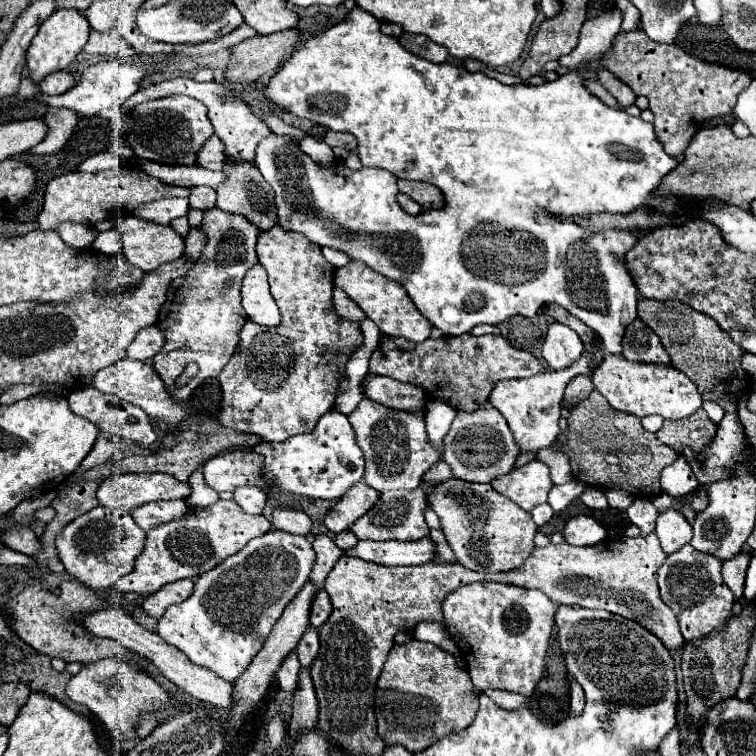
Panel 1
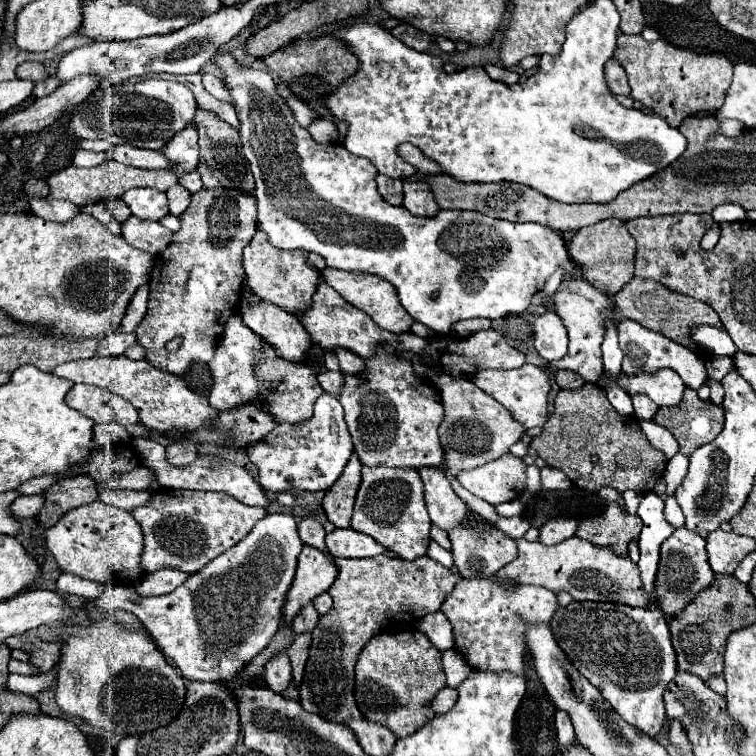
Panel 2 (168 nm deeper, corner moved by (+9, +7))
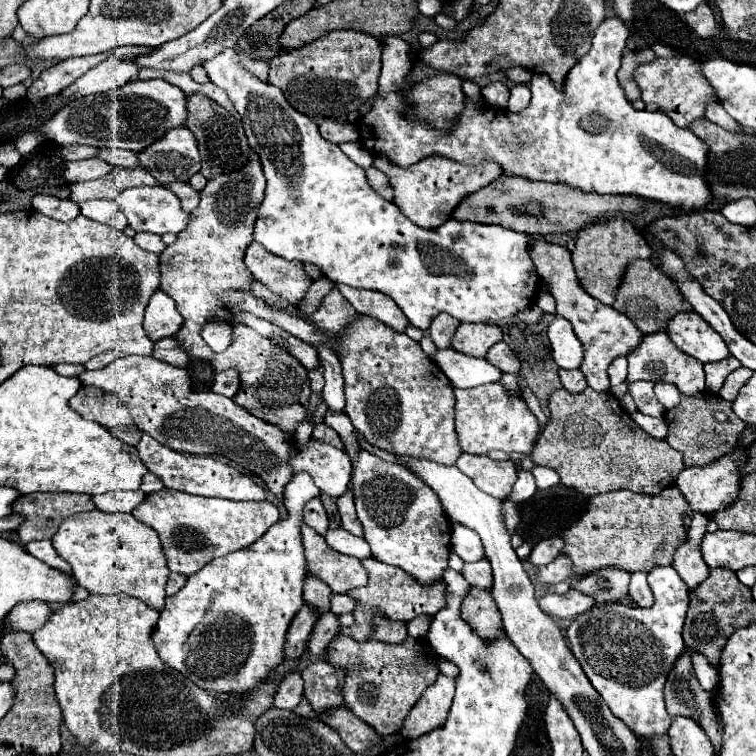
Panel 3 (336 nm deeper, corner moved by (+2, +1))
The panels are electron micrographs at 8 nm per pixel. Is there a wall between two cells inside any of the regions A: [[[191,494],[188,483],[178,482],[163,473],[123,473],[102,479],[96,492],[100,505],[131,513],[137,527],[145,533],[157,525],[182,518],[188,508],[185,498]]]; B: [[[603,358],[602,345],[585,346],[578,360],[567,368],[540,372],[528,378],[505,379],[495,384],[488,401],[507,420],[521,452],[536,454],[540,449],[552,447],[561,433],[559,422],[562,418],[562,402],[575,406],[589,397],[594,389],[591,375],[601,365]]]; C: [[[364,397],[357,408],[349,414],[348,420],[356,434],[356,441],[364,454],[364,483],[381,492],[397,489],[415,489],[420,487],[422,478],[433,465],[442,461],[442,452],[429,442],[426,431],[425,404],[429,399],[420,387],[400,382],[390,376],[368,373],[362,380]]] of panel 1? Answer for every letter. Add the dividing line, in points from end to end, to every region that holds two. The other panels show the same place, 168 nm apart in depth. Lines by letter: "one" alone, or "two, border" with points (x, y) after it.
A: two, border (183, 499), (149, 501), (137, 505), (131, 512)
B: two, border (590, 375), (579, 374), (573, 377), (564, 387), (564, 401)
C: two, border (364, 397), (369, 397), (396, 409), (423, 411)

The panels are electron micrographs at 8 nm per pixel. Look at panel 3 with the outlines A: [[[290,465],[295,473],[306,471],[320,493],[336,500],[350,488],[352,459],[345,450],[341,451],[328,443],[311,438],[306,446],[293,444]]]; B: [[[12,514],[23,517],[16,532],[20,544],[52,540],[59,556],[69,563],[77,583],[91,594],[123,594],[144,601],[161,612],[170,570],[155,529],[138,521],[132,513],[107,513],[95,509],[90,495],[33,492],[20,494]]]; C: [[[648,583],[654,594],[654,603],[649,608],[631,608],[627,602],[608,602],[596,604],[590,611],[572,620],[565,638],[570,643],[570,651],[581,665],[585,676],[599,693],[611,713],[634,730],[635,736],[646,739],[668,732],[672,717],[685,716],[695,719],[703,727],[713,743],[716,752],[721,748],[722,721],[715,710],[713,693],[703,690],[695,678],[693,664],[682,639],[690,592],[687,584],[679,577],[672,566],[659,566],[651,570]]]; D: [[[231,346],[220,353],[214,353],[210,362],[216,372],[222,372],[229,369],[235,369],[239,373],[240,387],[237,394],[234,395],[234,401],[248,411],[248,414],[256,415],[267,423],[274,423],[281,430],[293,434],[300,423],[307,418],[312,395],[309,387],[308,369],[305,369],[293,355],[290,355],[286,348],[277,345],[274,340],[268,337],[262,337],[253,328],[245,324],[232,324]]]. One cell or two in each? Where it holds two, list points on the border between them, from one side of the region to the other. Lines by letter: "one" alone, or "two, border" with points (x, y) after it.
A: one
B: two, border (94, 509), (70, 514), (58, 526), (52, 539)
C: two, border (685, 652), (674, 661), (666, 675), (662, 688), (665, 710), (671, 717)
D: one

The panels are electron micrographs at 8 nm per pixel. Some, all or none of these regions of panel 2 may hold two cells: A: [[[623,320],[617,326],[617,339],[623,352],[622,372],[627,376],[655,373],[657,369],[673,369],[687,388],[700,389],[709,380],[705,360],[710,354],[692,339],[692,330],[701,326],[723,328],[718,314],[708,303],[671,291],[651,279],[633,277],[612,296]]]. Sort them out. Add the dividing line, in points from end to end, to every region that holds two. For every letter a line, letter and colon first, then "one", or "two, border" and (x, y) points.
A: two, border (623, 319), (630, 318), (635, 320), (648, 329), (659, 332), (682, 344), (705, 359)

